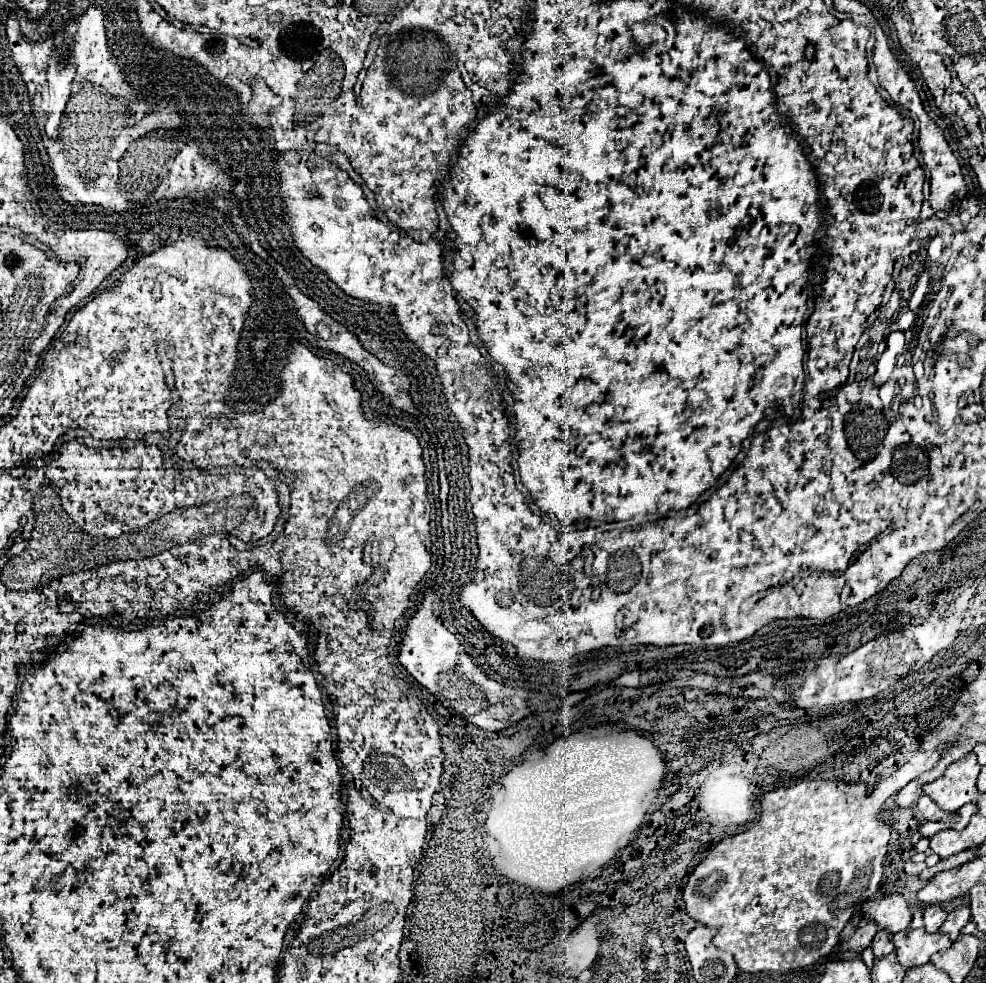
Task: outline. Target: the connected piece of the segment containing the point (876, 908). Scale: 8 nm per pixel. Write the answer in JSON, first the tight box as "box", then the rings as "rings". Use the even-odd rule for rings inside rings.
{"box":[862,895,912,933],"rings":[[[888,895],[878,901],[866,901],[862,905],[862,915],[868,921],[874,921],[878,929],[884,929],[888,933],[900,933],[902,929],[908,929],[912,921],[910,905],[902,899],[902,895]]]}

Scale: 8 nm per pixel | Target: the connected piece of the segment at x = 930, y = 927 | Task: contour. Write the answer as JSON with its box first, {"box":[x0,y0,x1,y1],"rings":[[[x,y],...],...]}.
{"box":[924,907,946,931],"rings":[[[926,907],[924,909],[924,929],[926,931],[938,931],[940,925],[944,923],[946,919],[946,911],[940,909],[940,907]]]}

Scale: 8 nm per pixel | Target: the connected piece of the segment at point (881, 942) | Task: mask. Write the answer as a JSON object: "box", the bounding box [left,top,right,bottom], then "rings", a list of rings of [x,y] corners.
{"box":[872,931,894,959],"rings":[[[878,931],[874,935],[874,941],[872,941],[872,951],[874,951],[874,957],[880,959],[880,957],[886,957],[888,953],[894,951],[894,945],[890,943],[890,935],[886,935],[884,931]]]}

